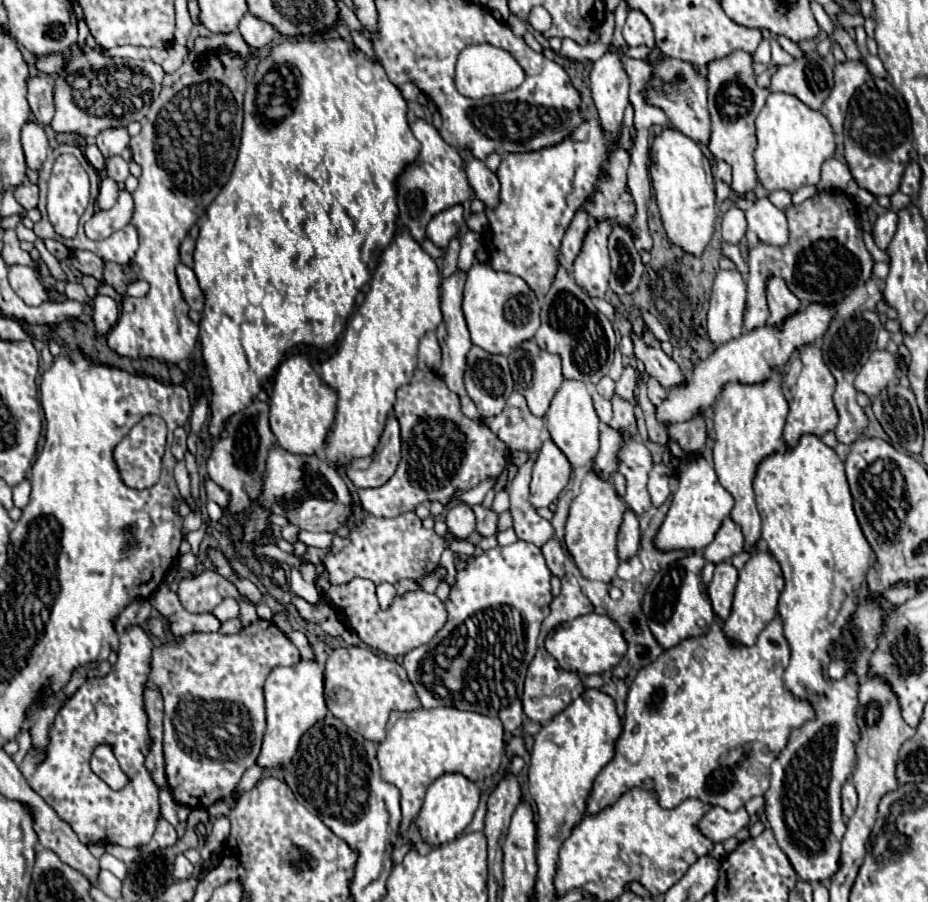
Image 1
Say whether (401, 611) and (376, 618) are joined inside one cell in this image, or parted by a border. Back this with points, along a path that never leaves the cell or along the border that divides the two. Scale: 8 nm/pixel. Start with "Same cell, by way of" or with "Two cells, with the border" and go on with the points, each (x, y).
Same cell, by way of (401, 617), (386, 634)

